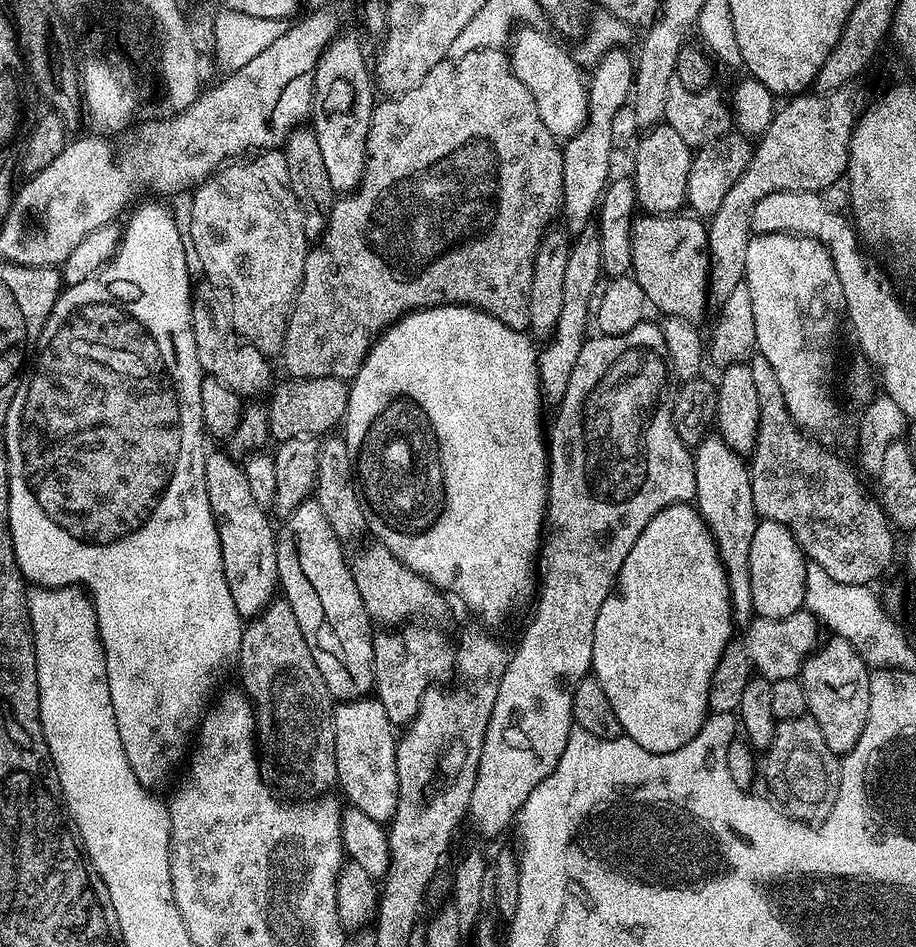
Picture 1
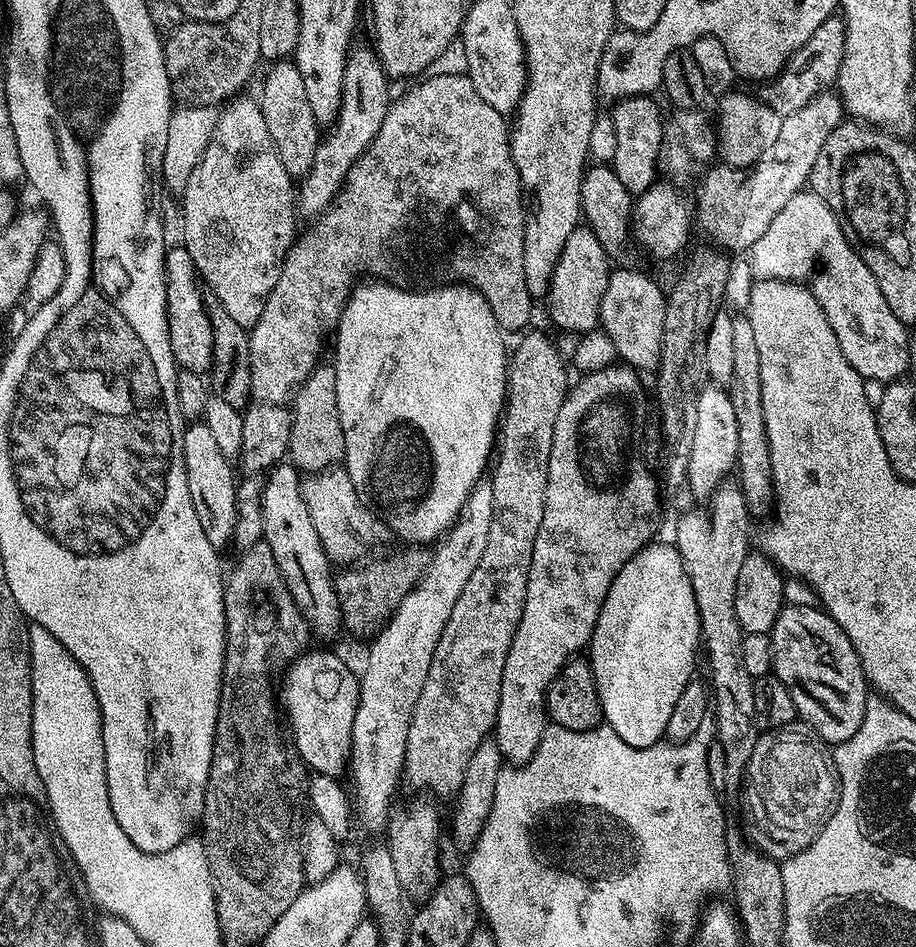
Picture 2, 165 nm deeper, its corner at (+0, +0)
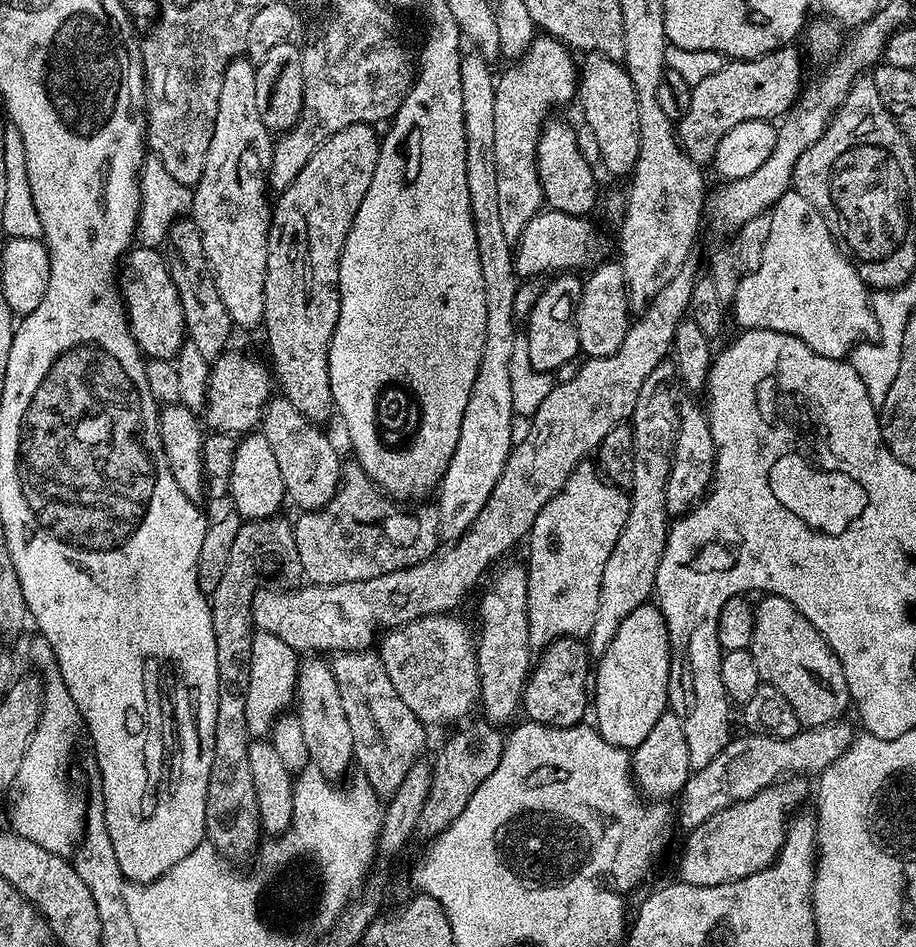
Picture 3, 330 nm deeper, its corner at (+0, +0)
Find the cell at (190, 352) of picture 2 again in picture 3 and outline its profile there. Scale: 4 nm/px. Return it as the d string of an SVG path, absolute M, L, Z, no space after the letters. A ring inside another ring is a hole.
M136 246L123 257L118 272L118 287L122 297L124 311L128 318L128 329L136 340L136 345L148 360L175 361L180 348L186 343L182 302L178 302L178 290L174 290L174 278L170 278L168 262L163 251L155 248Z

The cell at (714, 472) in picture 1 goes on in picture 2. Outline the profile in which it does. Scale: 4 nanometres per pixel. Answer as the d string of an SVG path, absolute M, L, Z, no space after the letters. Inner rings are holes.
M708 382L698 394L697 420L694 429L694 443L690 450L688 463L687 491L697 496L697 501L704 502L711 498L716 489L733 475L737 467L738 421L734 414L734 402L730 402L727 387L715 382Z

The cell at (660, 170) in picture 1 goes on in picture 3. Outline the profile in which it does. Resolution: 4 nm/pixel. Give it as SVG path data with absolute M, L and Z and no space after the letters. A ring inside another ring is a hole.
M588 54L583 57L578 68L578 105L584 111L583 123L594 130L598 137L600 150L600 164L612 176L627 177L634 170L638 162L638 146L640 135L638 134L638 98L634 94L634 86L630 82L628 72L623 63L611 60L605 56Z

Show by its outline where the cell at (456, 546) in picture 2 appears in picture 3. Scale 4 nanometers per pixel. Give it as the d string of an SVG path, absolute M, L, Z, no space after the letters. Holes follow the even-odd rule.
M468 50L463 53L460 62L460 81L462 82L462 118L464 119L464 129L466 130L466 186L470 190L470 210L472 211L472 221L474 222L474 230L476 231L476 241L478 242L478 262L482 262L482 286L486 290L486 342L482 346L482 362L478 362L478 374L474 378L474 386L470 390L470 398L466 402L466 410L462 414L462 430L458 434L458 446L454 450L454 454L448 463L448 469L444 472L444 477L440 479L438 485L438 493L440 492L440 501L438 507L440 509L440 538L444 542L455 542L460 539L460 535L464 533L468 527L474 522L474 518L478 518L478 514L482 514L482 506L486 506L486 502L490 498L490 494L494 490L494 486L498 482L498 478L502 478L502 470L506 466L508 456L512 453L514 447L514 436L512 440L512 418L517 415L514 408L513 391L511 390L511 374L510 364L514 351L514 340L518 333L518 317L514 314L514 294L518 294L522 283L521 277L516 275L516 265L514 263L514 248L510 241L506 238L506 233L502 230L502 222L498 215L498 174L494 166L494 94L496 93L497 77L492 76L493 66L483 56L475 51Z

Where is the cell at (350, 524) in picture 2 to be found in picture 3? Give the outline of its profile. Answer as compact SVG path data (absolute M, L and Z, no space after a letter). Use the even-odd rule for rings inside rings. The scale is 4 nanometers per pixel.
M272 398L264 407L262 431L278 462L285 497L289 501L293 500L297 509L305 512L313 512L315 508L326 506L326 502L330 502L330 498L334 498L340 488L342 459L336 453L335 446L328 441L325 429L308 421L289 400Z

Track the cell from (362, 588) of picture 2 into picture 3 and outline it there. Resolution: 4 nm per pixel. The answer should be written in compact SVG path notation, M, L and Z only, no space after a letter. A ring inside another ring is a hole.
M355 462L345 463L340 473L340 488L334 494L334 498L330 498L330 502L326 502L326 506L315 508L313 512L301 511L300 517L294 520L294 527L292 533L294 534L294 542L298 546L298 558L302 562L302 570L304 571L304 580L308 582L315 582L317 584L341 584L347 580L369 580L370 578L378 578L382 574L390 574L394 570L402 570L409 568L415 564L421 564L422 561L428 560L430 557L436 555L438 545L441 543L440 538L440 509L433 506L432 508L428 502L420 502L413 512L404 512L405 505L387 496L386 493L368 477L366 472L362 470L362 466Z

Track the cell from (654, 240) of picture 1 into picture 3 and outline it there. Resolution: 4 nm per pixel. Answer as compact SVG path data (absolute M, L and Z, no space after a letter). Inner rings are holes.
M549 119L545 123L536 151L536 169L544 190L544 202L553 212L587 217L592 214L588 212L595 210L596 199L600 196L600 188L596 185L597 169L586 162L586 158L582 158L582 150L578 150L576 141L576 128L564 120L556 119Z

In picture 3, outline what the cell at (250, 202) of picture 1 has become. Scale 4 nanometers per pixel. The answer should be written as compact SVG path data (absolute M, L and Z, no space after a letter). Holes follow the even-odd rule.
M241 58L226 66L214 138L206 150L202 178L191 189L190 218L202 234L202 250L206 250L218 294L222 294L222 303L237 329L263 325L268 228L272 225L268 167L272 165L274 140L262 122L262 114L258 114L255 81L256 65L251 60Z

